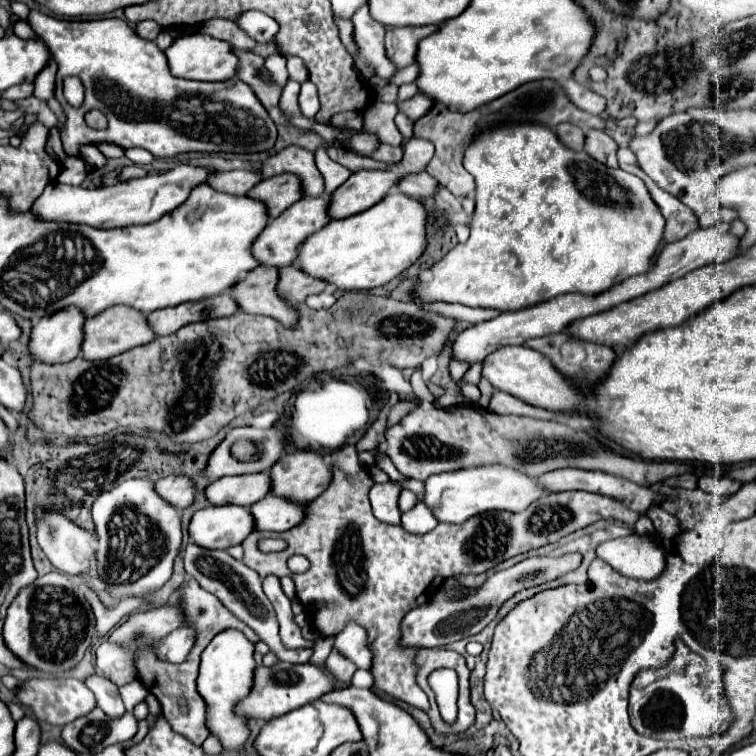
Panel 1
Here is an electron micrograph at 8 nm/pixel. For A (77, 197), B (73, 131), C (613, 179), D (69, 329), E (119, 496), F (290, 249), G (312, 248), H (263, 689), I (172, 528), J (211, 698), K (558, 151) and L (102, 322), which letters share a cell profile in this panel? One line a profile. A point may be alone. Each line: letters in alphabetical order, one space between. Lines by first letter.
A
B
C K
D
E I
F
G
H
J
L

